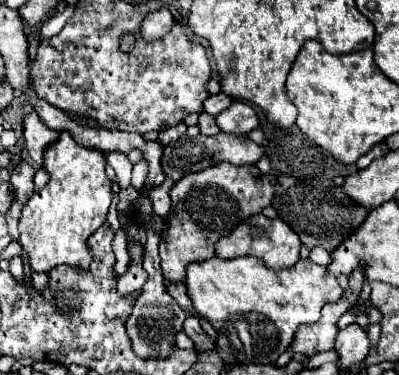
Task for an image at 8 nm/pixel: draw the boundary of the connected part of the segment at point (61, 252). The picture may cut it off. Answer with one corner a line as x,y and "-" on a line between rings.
62,134
44,156
44,168
48,170
50,180
44,188
34,192
28,204
22,208
18,242
28,254
32,272
48,274
50,270
64,264
88,270
92,262
88,238
106,222
106,214
112,202
112,182
104,172
104,152
76,146
68,134

